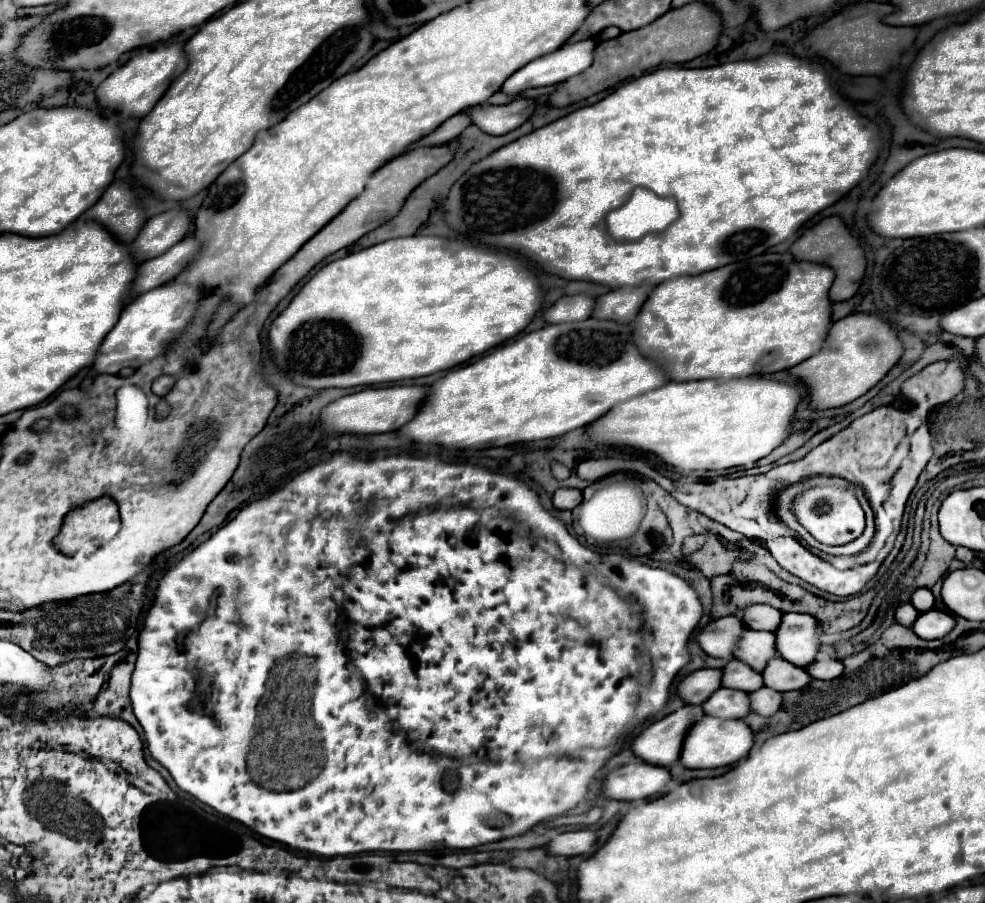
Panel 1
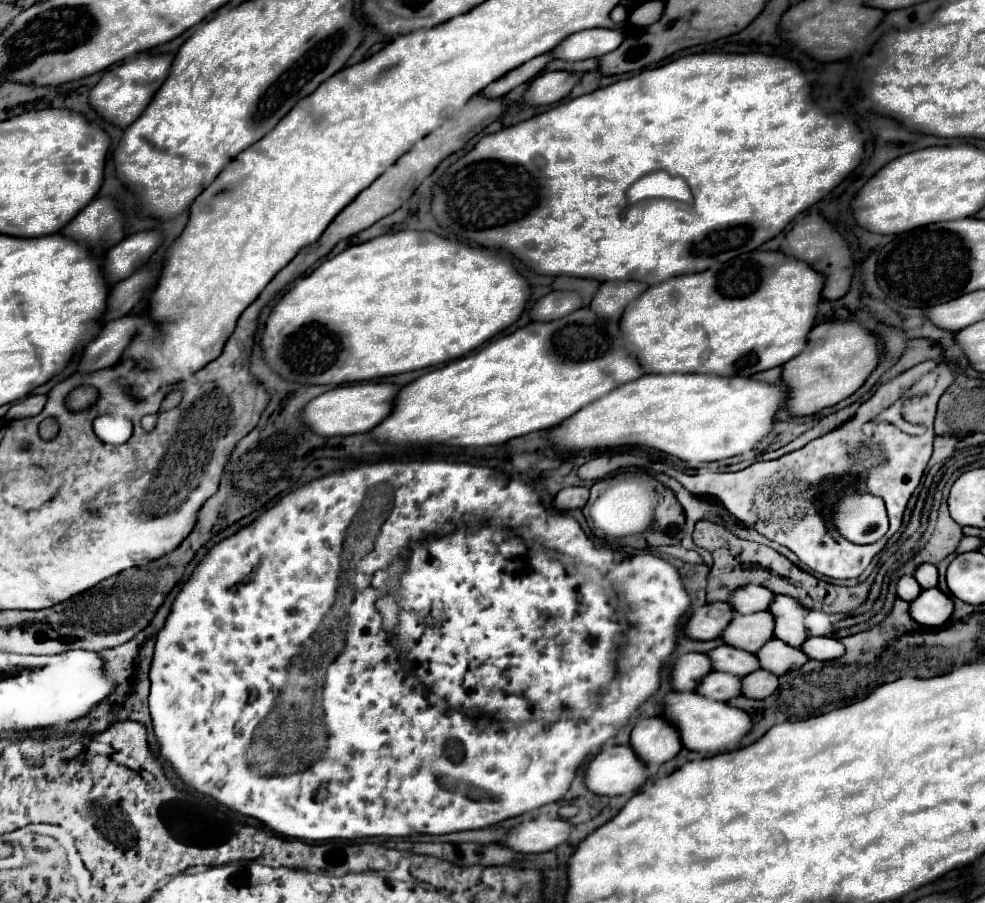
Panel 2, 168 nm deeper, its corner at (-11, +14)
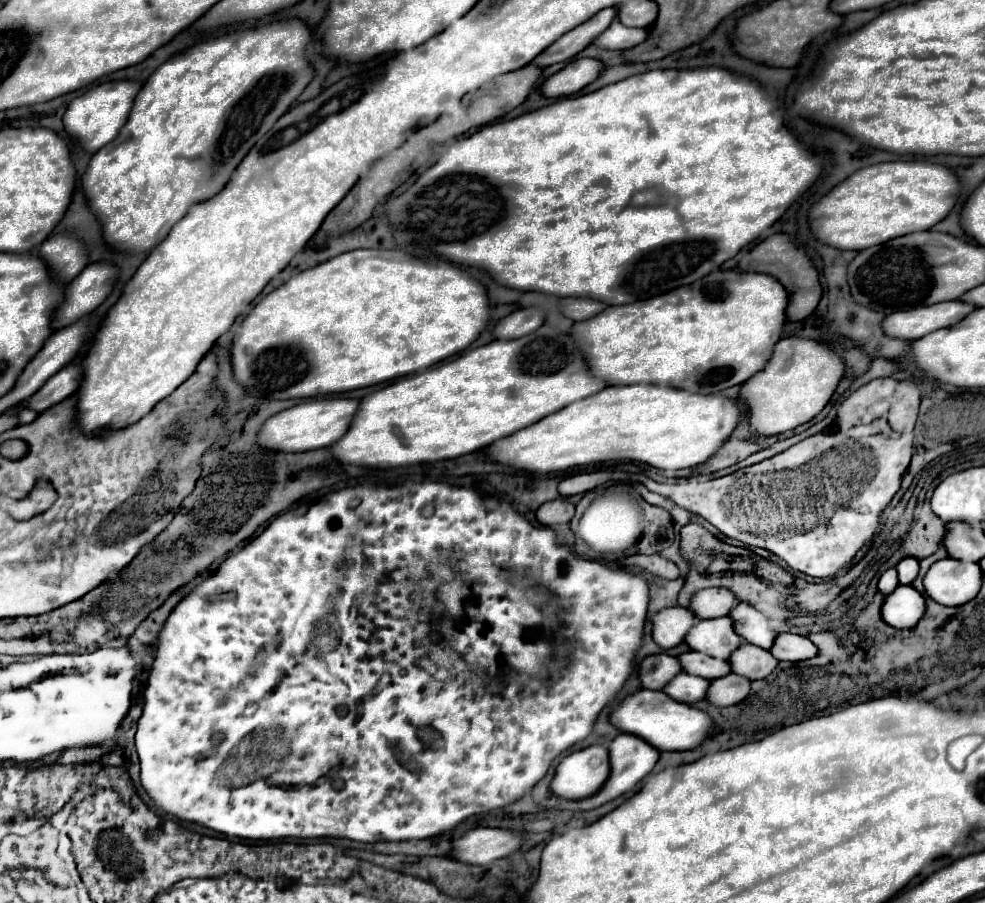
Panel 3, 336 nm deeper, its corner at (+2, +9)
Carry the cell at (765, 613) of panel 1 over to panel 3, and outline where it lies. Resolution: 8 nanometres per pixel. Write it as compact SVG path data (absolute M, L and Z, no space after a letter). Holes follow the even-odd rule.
M708 587L692 595L690 611L694 611L698 619L714 619L714 617L728 615L736 603L738 603L736 597L728 589Z

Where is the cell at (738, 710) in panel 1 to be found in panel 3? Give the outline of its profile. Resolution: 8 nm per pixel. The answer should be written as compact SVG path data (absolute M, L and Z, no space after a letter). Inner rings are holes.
M678 673L674 679L670 679L670 683L666 683L666 689L662 691L680 703L694 703L704 699L708 685L710 681L702 677L690 673Z

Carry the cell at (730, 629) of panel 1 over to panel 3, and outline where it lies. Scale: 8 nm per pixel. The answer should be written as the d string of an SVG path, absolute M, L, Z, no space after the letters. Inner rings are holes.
M670 607L662 609L652 617L652 639L658 647L670 649L684 641L690 627L696 623L696 617L690 609Z

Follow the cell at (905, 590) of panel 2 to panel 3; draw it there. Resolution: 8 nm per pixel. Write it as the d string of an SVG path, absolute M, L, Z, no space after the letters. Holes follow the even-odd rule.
M886 569L878 581L878 591L882 595L890 595L898 587L898 575L896 569Z

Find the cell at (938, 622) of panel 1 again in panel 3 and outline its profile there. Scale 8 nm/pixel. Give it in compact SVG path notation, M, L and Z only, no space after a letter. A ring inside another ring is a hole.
M898 585L894 593L884 597L880 607L882 621L896 629L912 629L924 615L924 597L912 585Z

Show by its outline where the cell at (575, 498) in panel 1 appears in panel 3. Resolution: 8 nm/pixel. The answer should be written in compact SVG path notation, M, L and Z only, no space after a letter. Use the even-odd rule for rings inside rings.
M556 499L550 503L544 503L538 511L536 517L542 525L546 527L556 527L556 525L564 525L570 523L574 517L574 505L568 499Z

